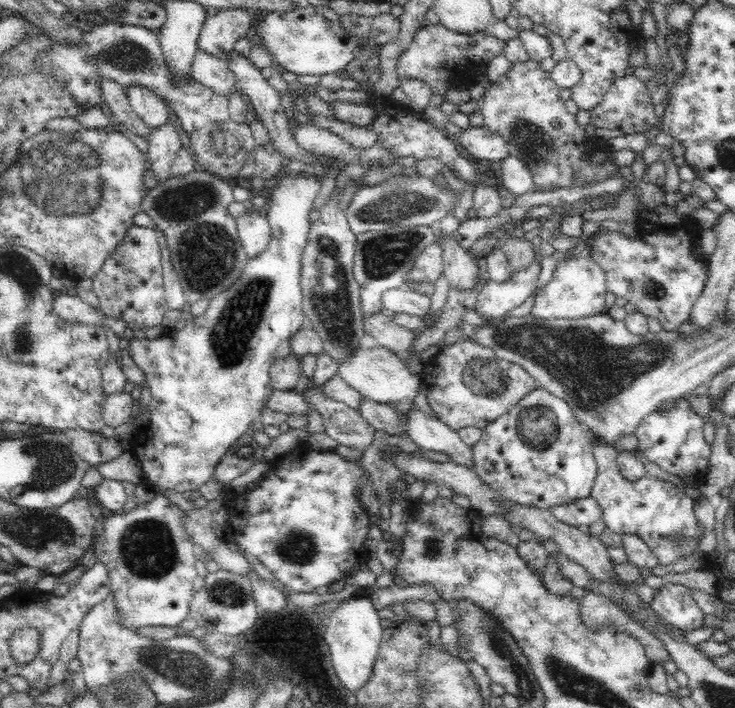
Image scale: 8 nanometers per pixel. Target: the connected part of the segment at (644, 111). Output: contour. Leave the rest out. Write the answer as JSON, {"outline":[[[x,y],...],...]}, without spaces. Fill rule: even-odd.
{"outline":[[[626,75],[614,81],[609,92],[603,97],[600,105],[588,109],[590,114],[589,124],[595,128],[609,128],[622,130],[624,133],[648,131],[656,126],[657,120],[651,100],[651,91],[646,83],[635,75]]]}

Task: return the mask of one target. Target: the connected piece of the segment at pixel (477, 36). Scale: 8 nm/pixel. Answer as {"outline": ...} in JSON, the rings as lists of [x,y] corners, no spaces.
{"outline":[[[422,26],[408,48],[402,51],[397,60],[398,78],[419,78],[430,83],[433,94],[444,95],[448,86],[468,87],[476,82],[472,73],[476,69],[486,70],[487,63],[496,55],[501,54],[504,40],[500,40],[486,31],[460,34],[448,30],[445,26]]]}

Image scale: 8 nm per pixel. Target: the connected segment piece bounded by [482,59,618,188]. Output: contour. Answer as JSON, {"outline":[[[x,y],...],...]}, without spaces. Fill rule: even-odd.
{"outline":[[[525,60],[513,62],[496,81],[491,81],[490,90],[482,97],[482,110],[486,128],[498,133],[507,144],[509,154],[520,157],[534,175],[534,186],[556,186],[571,187],[573,178],[583,178],[590,181],[600,181],[608,178],[617,171],[617,166],[612,165],[610,159],[606,160],[603,167],[589,167],[586,164],[587,155],[593,151],[604,151],[604,154],[611,154],[610,148],[607,148],[606,141],[596,137],[587,141],[584,137],[583,127],[576,124],[575,116],[568,113],[565,105],[558,97],[559,86],[552,80],[551,72],[543,70],[540,63],[535,60]],[[554,121],[559,121],[559,127],[554,126]]]}

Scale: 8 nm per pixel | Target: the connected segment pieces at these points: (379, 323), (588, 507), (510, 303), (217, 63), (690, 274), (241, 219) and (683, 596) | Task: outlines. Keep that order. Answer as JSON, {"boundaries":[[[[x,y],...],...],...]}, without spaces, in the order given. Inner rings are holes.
{"boundaries":[[[[381,311],[370,316],[364,315],[362,329],[366,335],[376,339],[379,346],[388,348],[402,360],[406,358],[414,344],[414,332],[407,332],[404,328],[392,323]]],[[[591,494],[568,504],[552,506],[550,511],[558,520],[573,527],[582,526],[582,524],[590,526],[598,520],[603,520],[604,516],[602,506],[596,502]]],[[[534,262],[528,270],[513,272],[512,280],[504,284],[488,280],[477,297],[473,310],[484,321],[505,317],[532,294],[540,270],[540,264]]],[[[196,50],[192,60],[192,76],[216,92],[216,95],[222,95],[226,99],[229,99],[234,90],[239,89],[236,75],[230,70],[227,61],[218,60],[199,50]]],[[[666,203],[655,209],[648,210],[640,207],[638,210],[639,236],[629,238],[626,235],[607,231],[596,236],[590,257],[604,268],[608,291],[616,297],[624,297],[632,303],[642,315],[653,316],[660,321],[662,331],[676,331],[688,321],[698,296],[707,279],[708,261],[696,258],[694,246],[695,234],[688,235],[686,227],[676,232],[678,224],[691,222],[690,218],[678,216],[674,206]],[[651,282],[653,289],[646,289]]],[[[246,211],[235,218],[237,233],[249,258],[258,256],[269,243],[271,226],[263,211]]],[[[664,584],[654,590],[649,607],[664,623],[687,632],[702,627],[704,612],[692,597],[692,588],[682,584]]]]}

